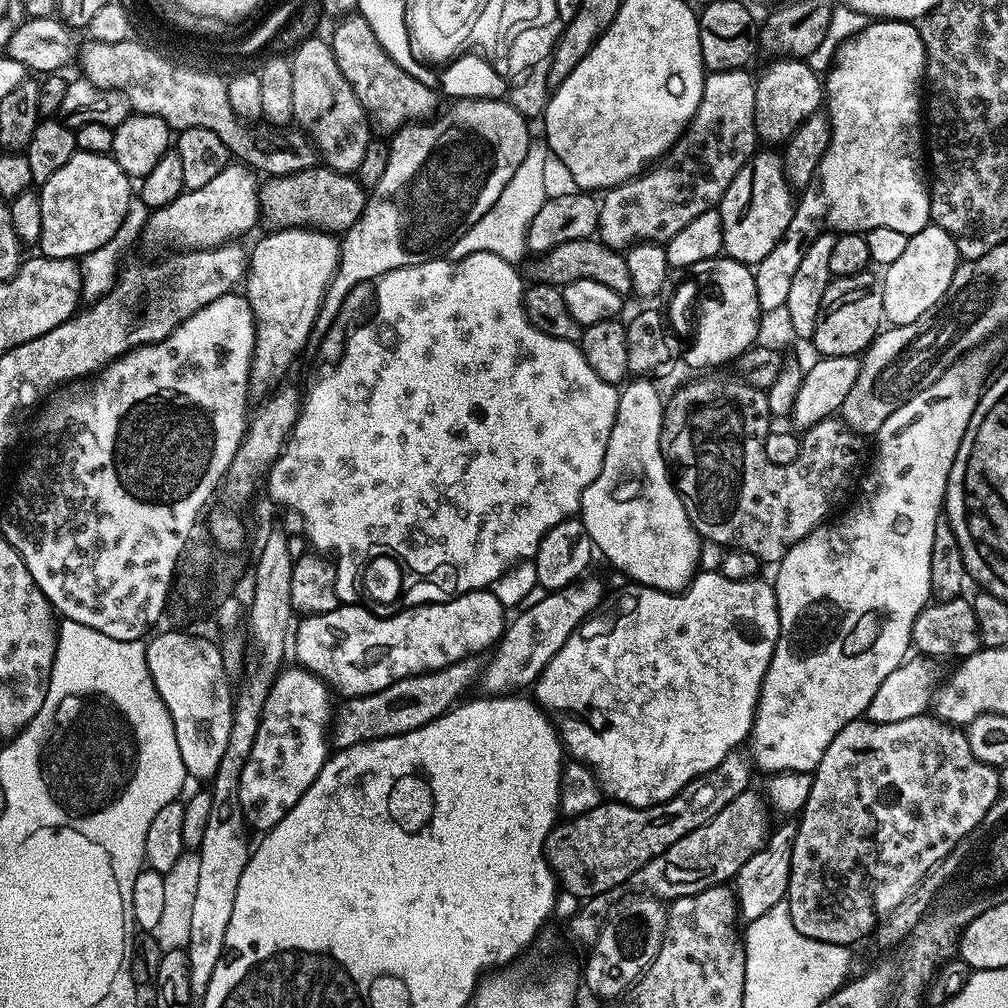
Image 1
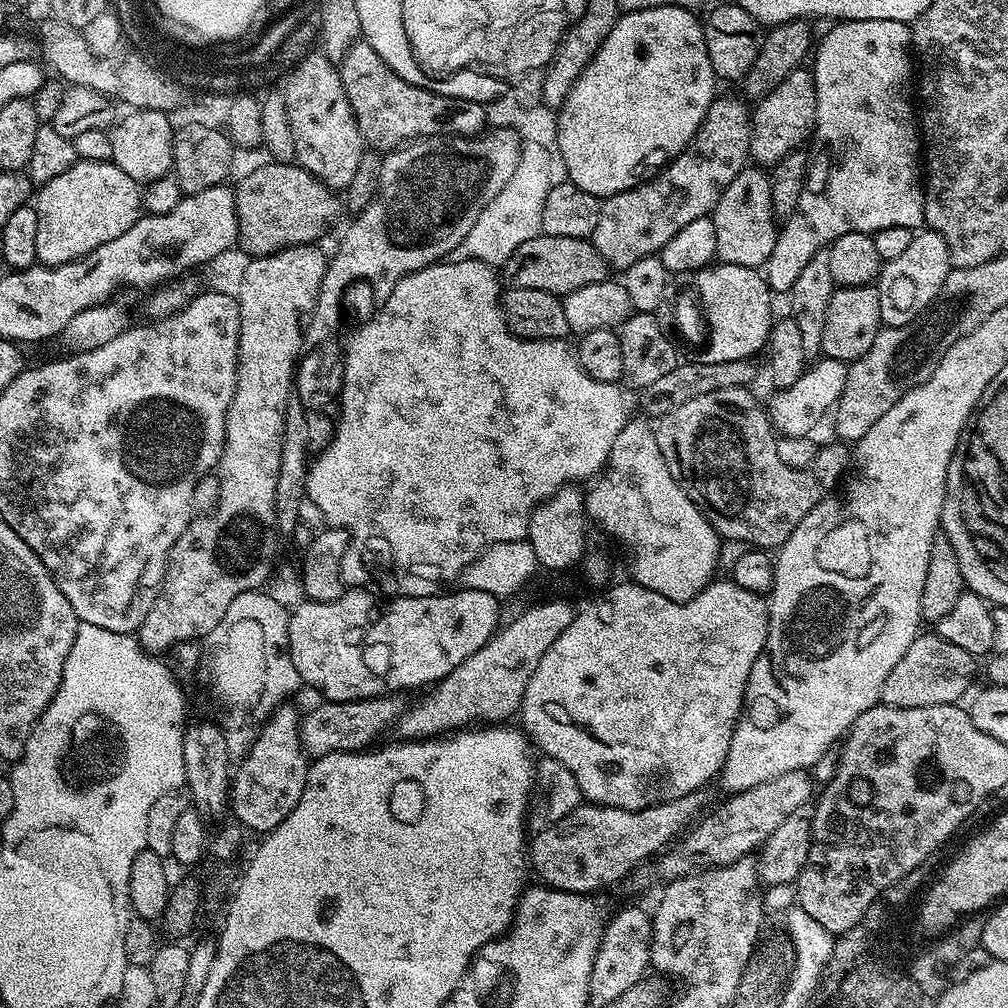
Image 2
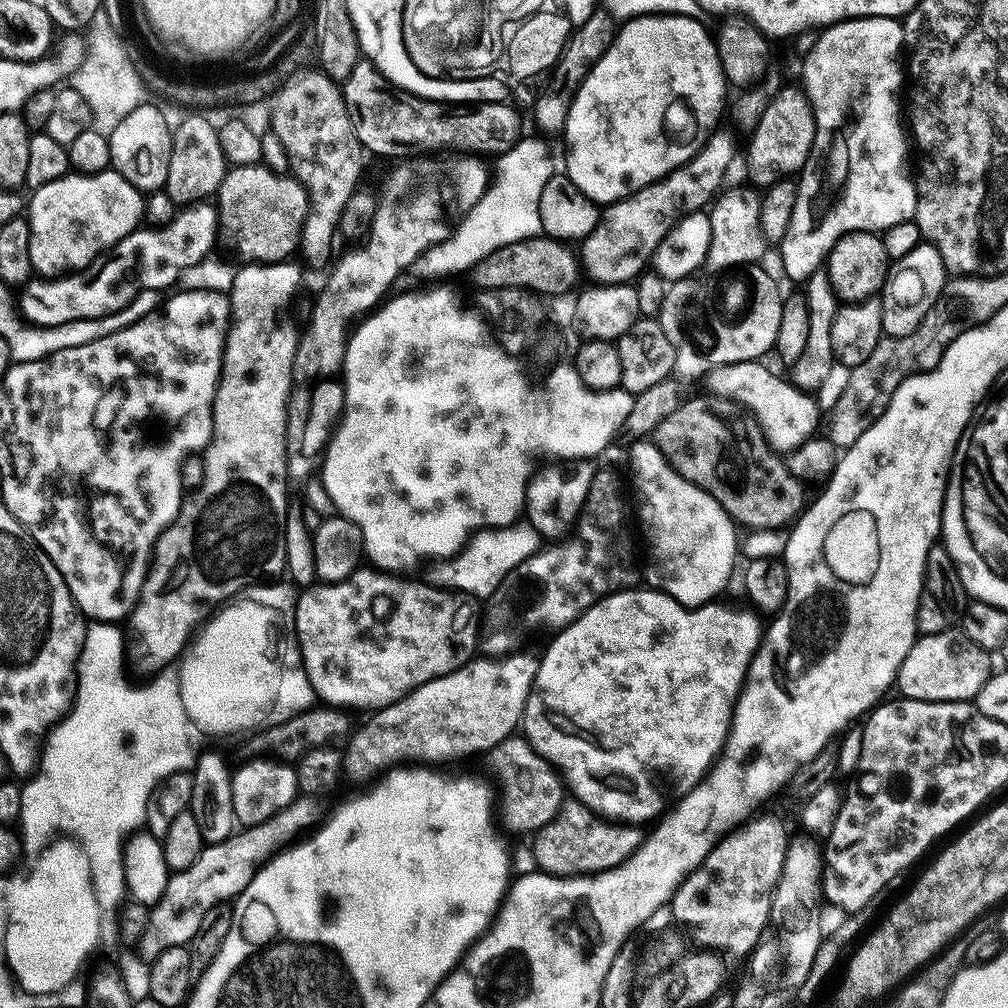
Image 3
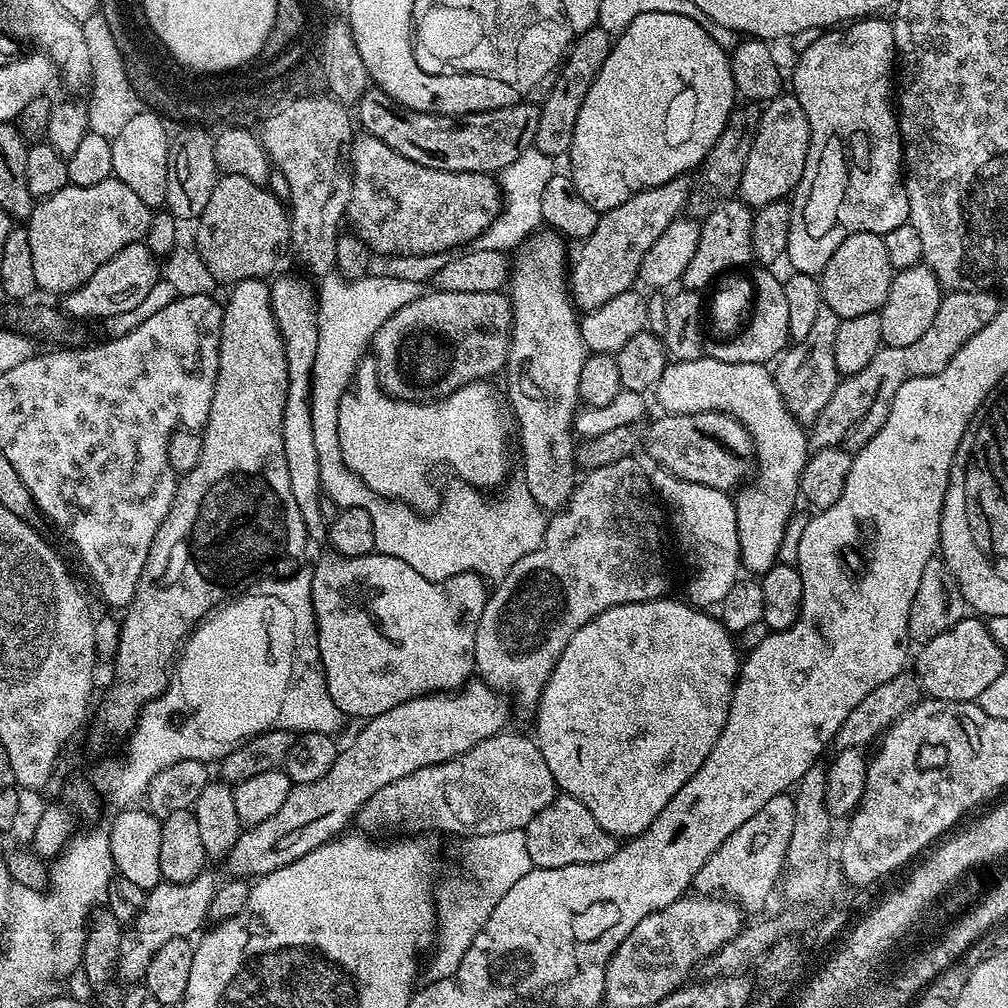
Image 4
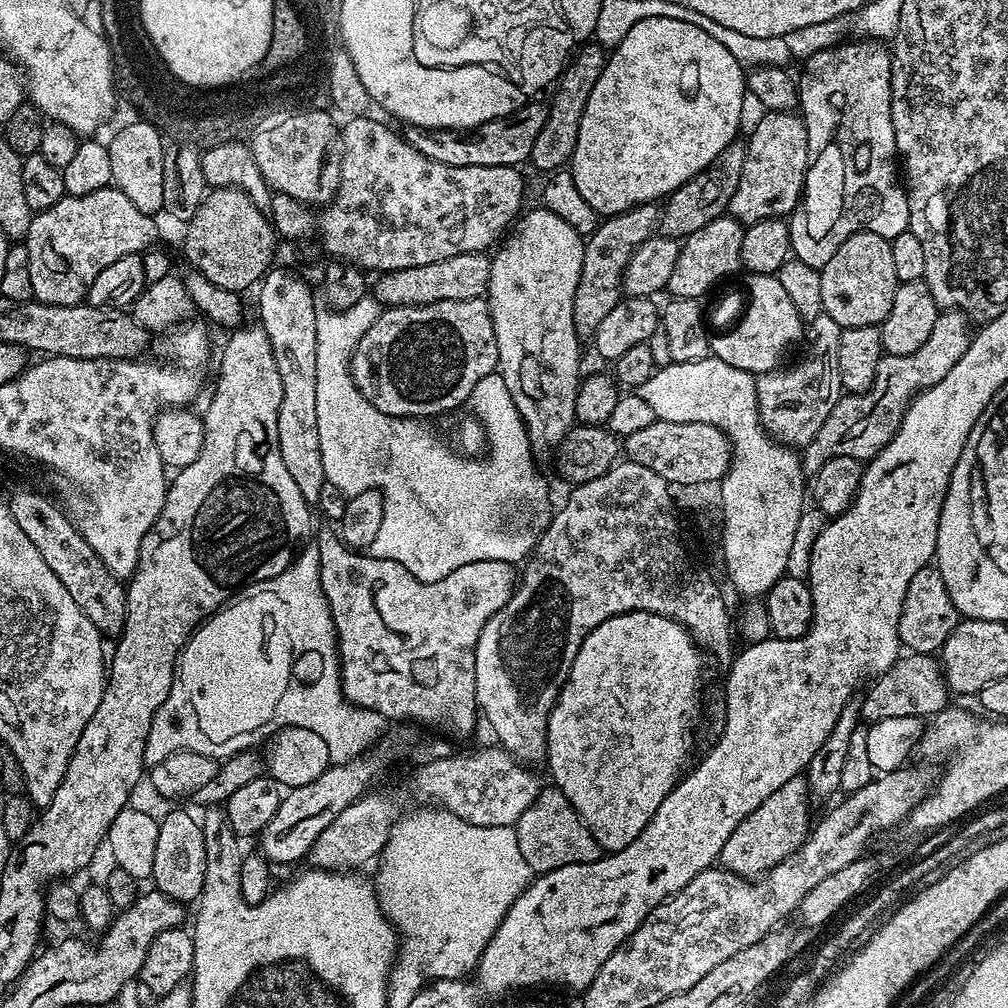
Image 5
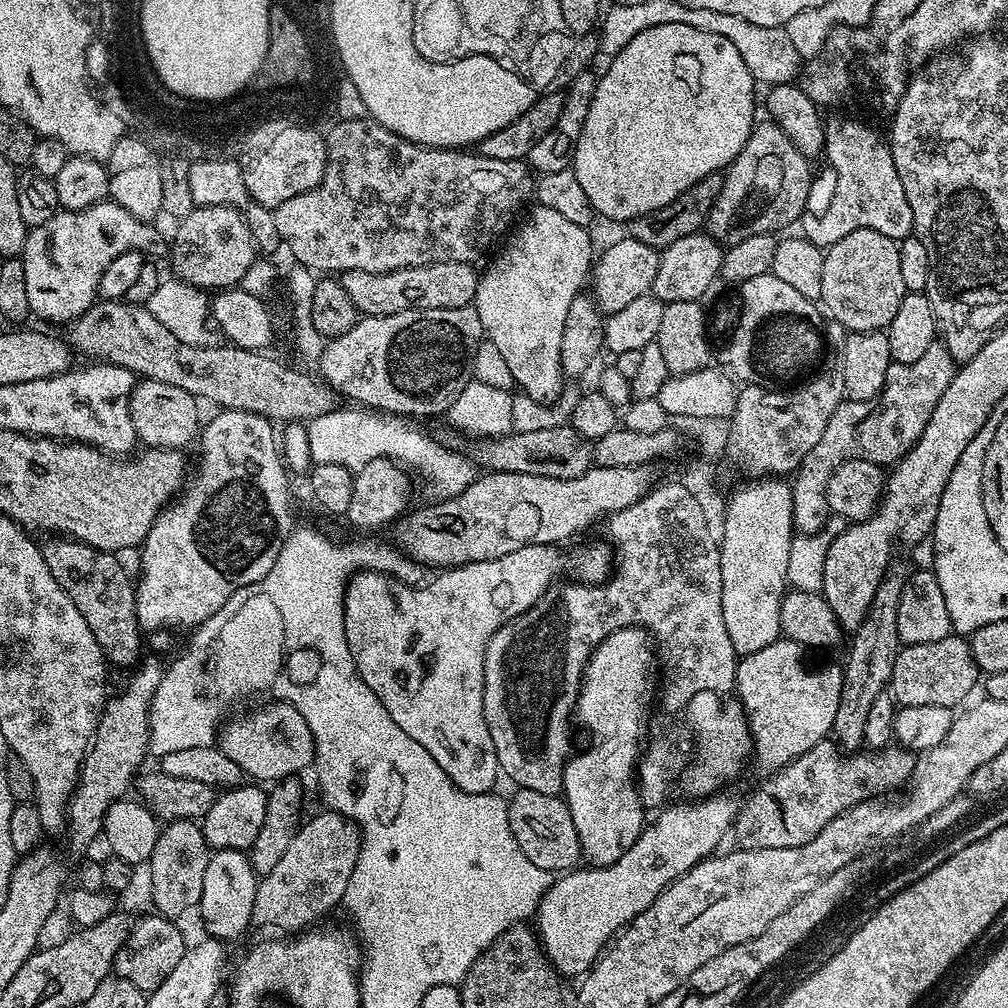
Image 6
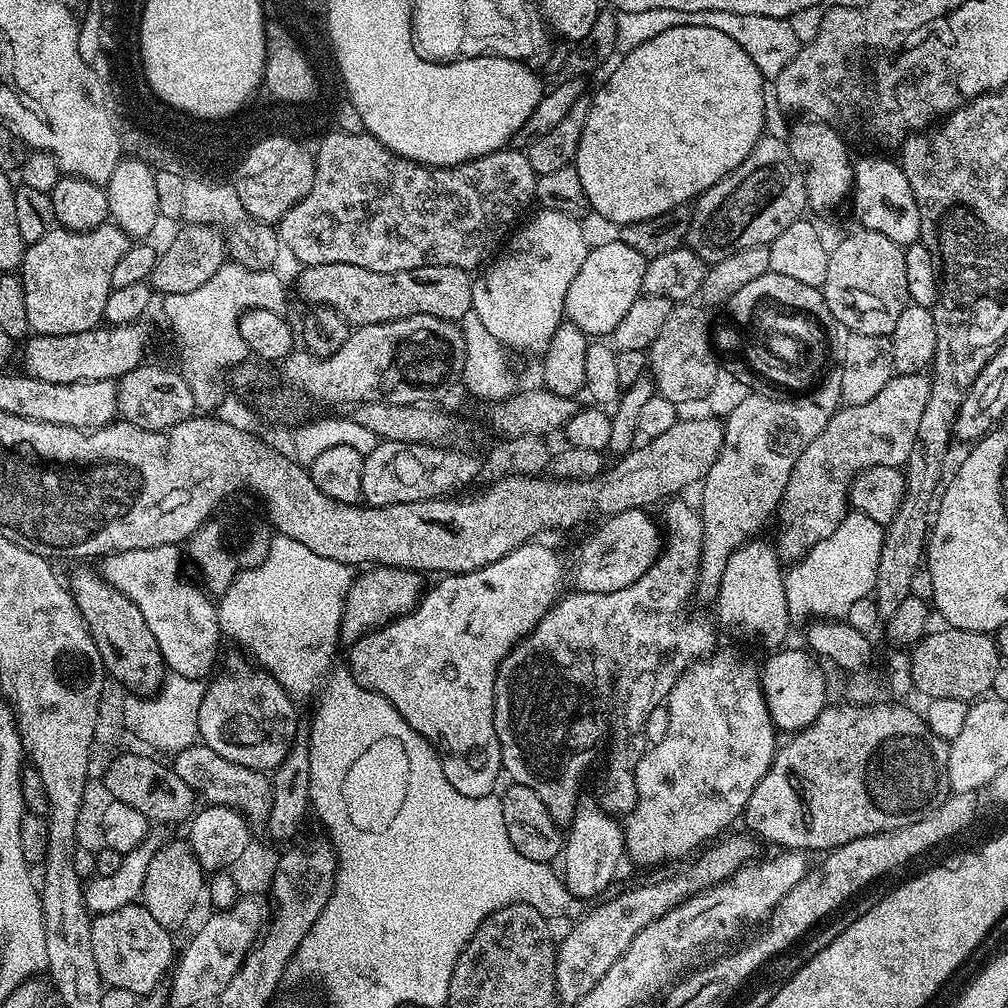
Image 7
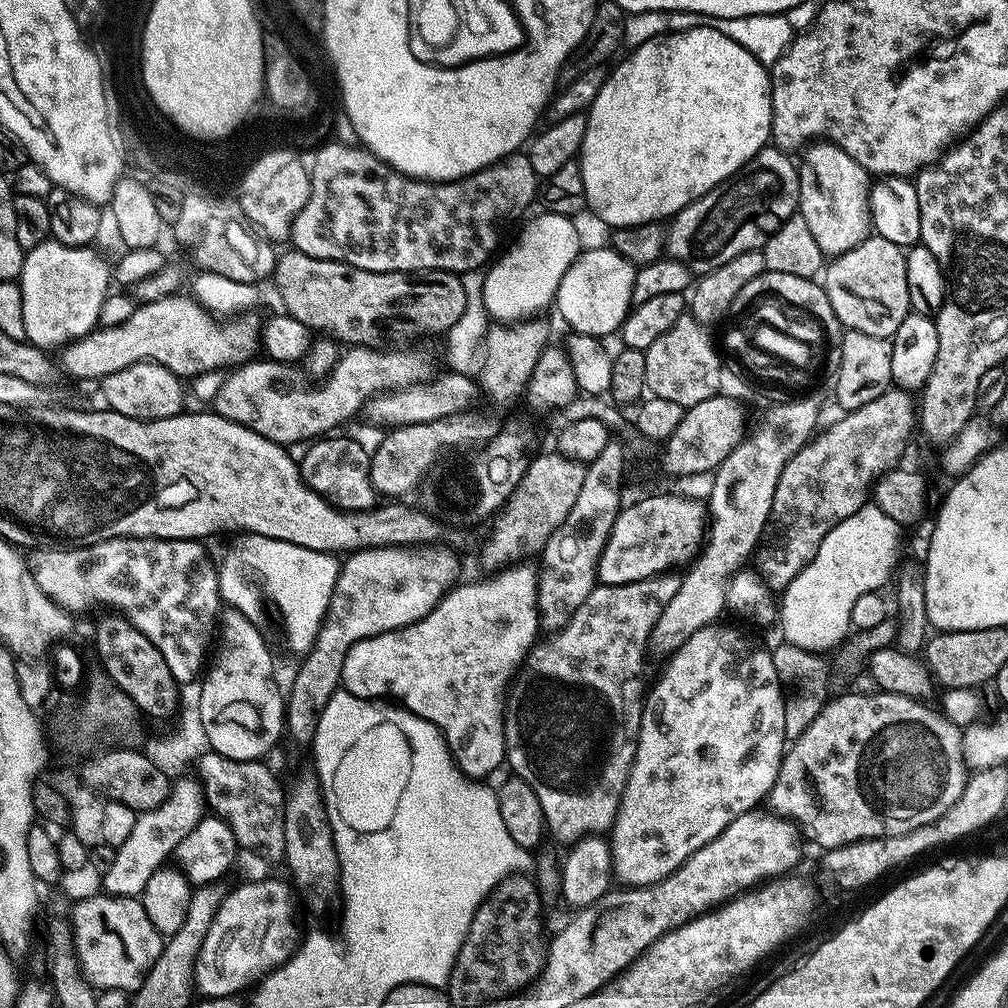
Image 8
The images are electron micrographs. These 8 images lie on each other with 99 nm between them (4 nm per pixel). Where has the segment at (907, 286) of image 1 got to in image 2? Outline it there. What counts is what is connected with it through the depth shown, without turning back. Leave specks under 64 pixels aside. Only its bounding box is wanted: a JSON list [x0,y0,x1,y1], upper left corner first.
[878,230,949,328]

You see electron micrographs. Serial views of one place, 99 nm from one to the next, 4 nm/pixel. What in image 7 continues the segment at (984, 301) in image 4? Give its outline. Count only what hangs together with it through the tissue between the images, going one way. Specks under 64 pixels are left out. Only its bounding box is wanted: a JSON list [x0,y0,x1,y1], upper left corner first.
[774,372,931,562]

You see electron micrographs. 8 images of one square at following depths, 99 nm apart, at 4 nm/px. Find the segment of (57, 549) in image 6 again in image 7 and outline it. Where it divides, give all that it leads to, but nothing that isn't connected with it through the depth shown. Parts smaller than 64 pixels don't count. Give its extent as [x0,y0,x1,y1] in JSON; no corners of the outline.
[66,568,166,694]

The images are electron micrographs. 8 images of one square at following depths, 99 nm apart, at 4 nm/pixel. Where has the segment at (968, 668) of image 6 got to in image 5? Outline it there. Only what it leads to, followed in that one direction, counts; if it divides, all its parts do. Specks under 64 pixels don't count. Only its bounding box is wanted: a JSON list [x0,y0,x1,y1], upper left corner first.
[861,653,950,723]

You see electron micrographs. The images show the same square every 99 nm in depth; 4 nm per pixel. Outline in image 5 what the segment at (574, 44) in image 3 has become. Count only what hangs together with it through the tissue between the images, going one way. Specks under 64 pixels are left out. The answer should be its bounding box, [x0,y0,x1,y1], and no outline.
[530,42,606,174]

